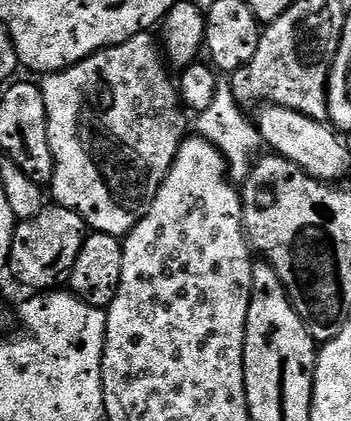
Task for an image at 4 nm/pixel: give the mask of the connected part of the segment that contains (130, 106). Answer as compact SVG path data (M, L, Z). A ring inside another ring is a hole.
M148 33L135 35L134 37L130 37L125 43L119 43L101 51L95 51L90 57L78 61L75 65L67 67L64 71L53 71L51 75L43 76L42 82L39 84L42 97L46 101L48 136L50 137L50 149L54 157L54 165L56 166L50 184L51 198L53 195L56 198L53 200L59 206L81 215L89 228L101 235L123 237L132 232L134 225L138 225L138 221L142 221L142 217L150 209L150 205L154 201L154 197L158 193L158 189L162 185L166 173L174 165L174 157L178 153L178 149L183 145L186 136L189 134L188 123L184 120L186 111L181 104L177 84L174 82L173 76L172 79L168 76L170 67L166 62L165 56L162 54L161 44L157 40L155 43L151 39L152 37Z

